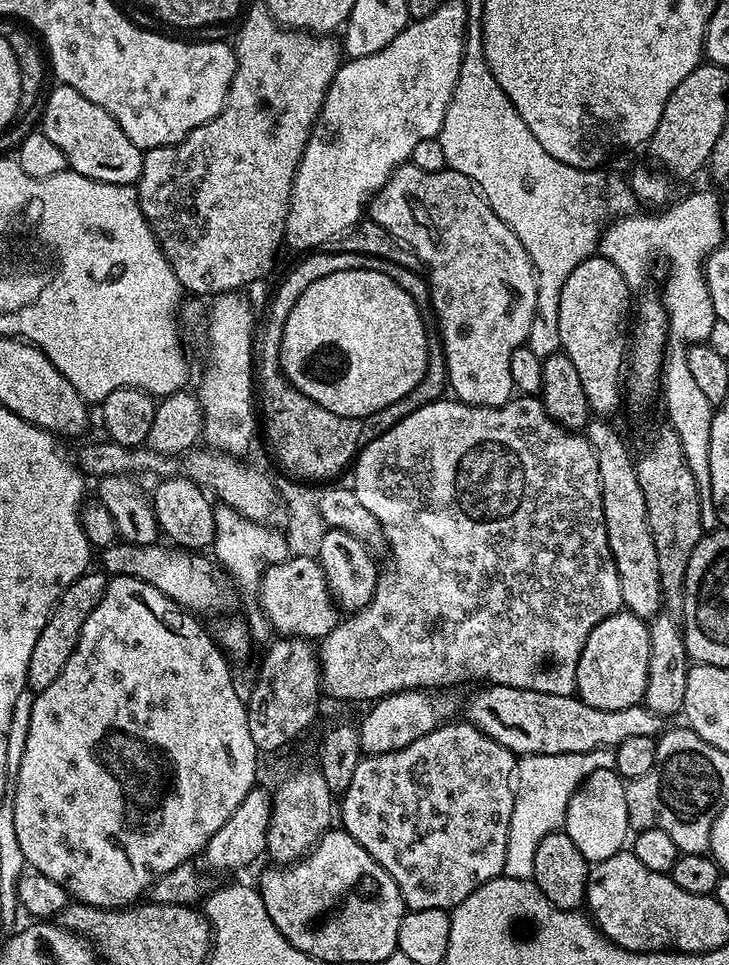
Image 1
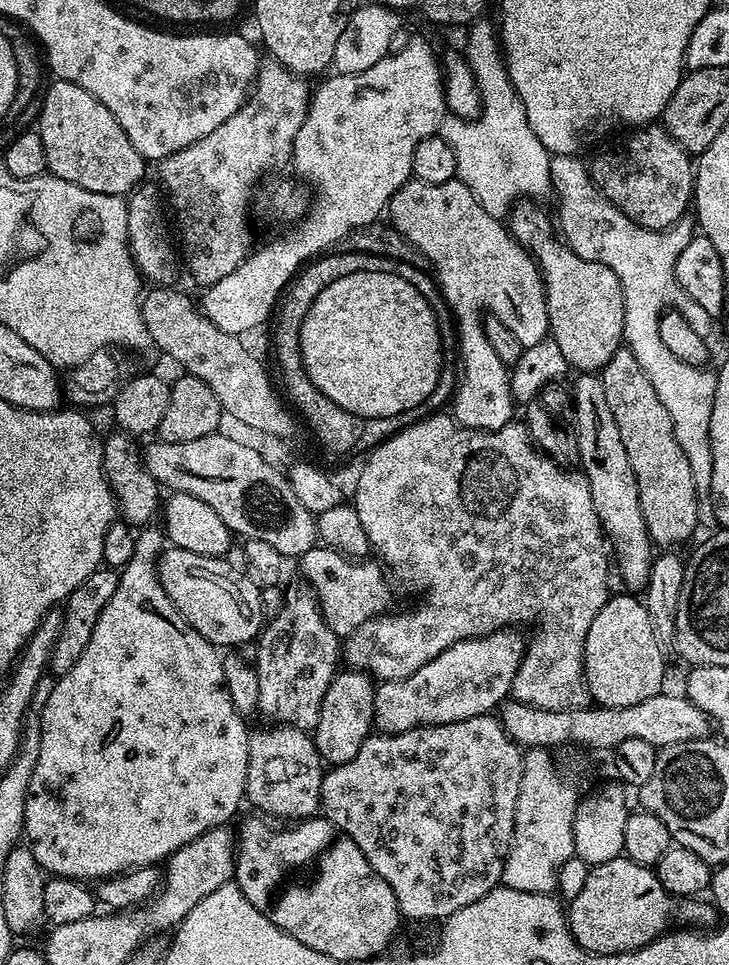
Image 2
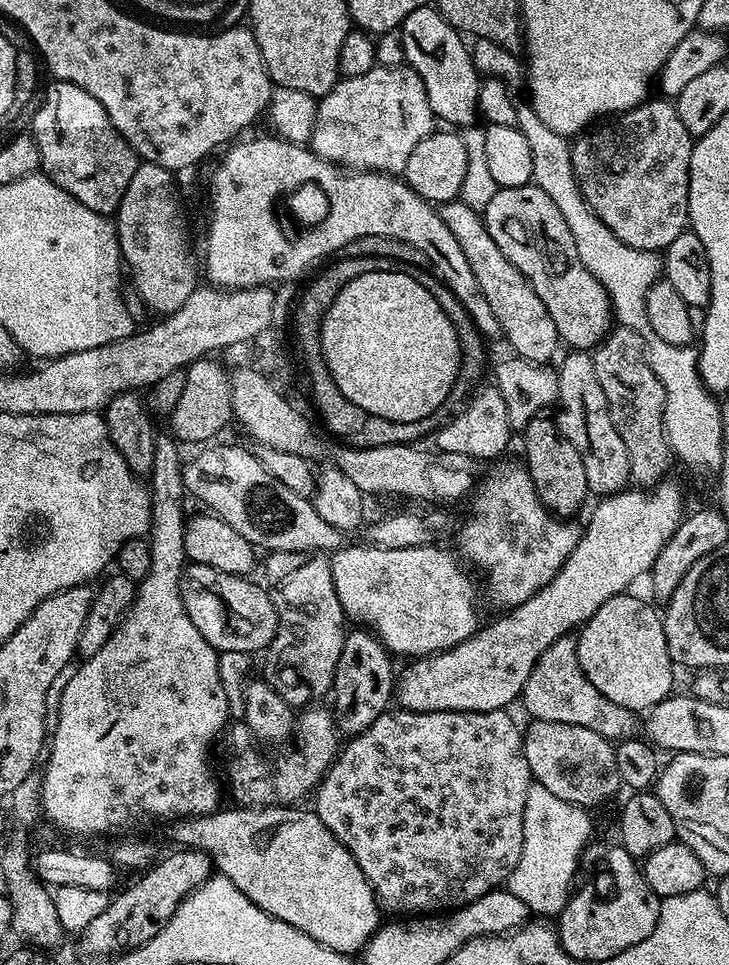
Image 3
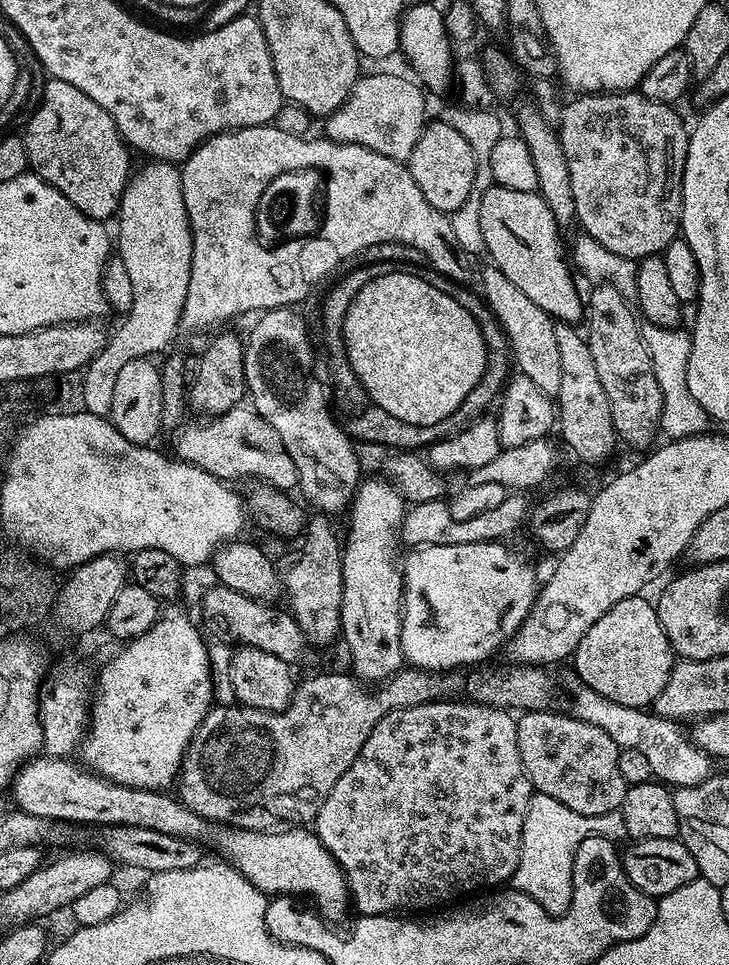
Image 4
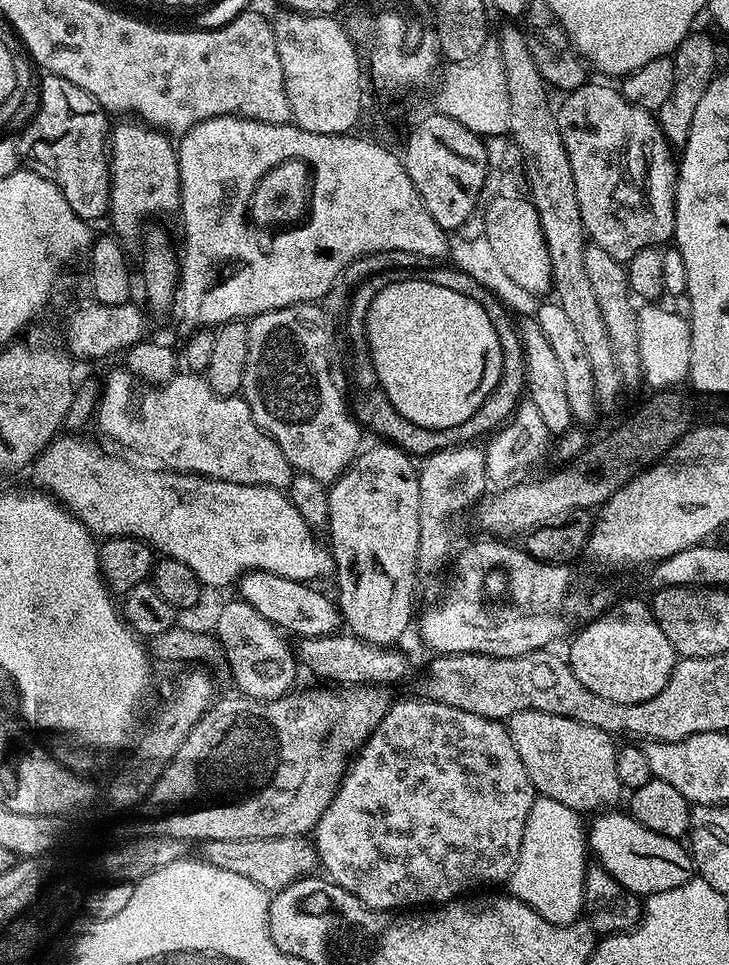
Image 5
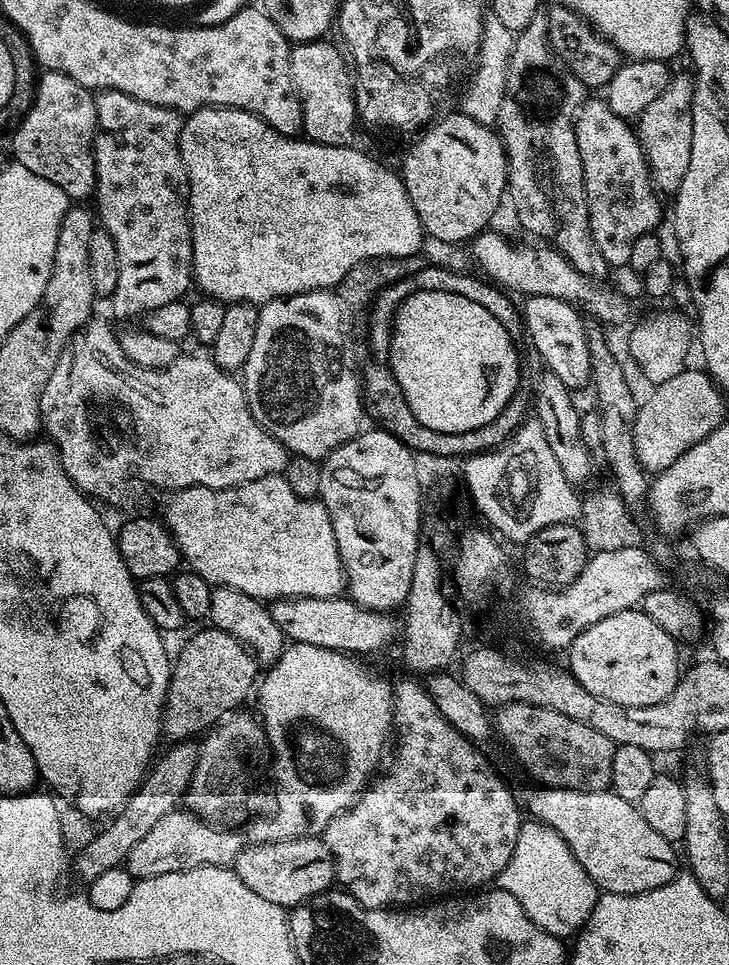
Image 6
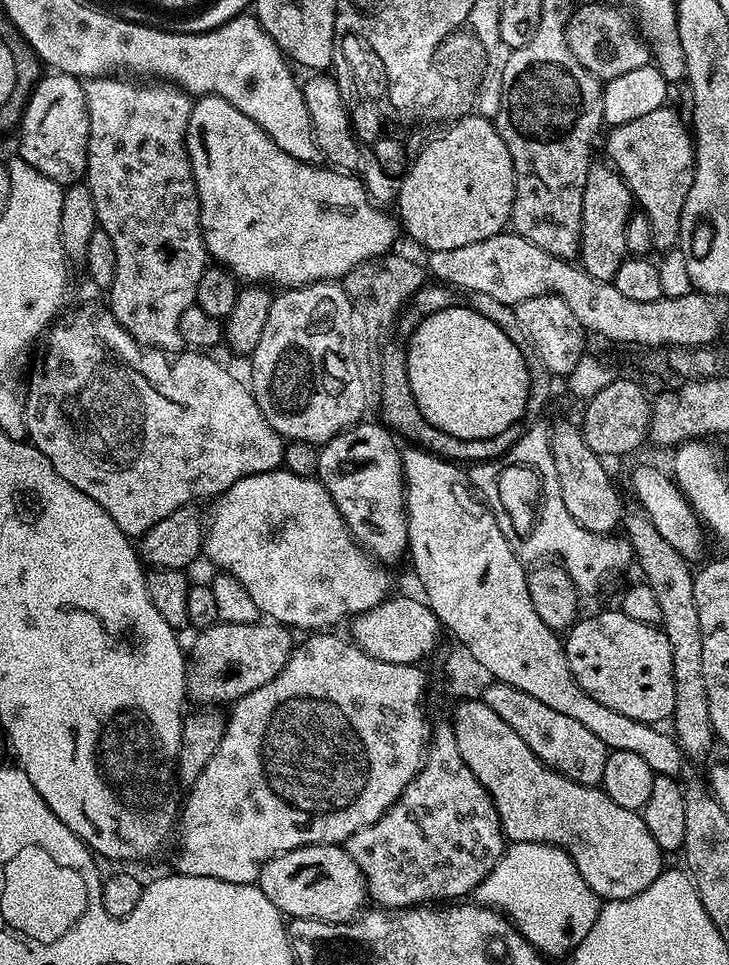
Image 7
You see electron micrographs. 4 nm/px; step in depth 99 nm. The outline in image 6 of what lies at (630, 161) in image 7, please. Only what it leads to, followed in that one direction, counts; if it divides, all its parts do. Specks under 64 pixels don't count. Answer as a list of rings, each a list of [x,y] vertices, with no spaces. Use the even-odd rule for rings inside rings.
[[[673,75],[666,90],[662,90],[662,94],[658,94],[658,98],[654,98],[654,102],[650,102],[635,121],[636,137],[648,160],[652,182],[661,193],[676,193],[682,186],[682,178],[686,178],[686,170],[690,170],[690,142],[694,142],[693,102],[693,77]]]

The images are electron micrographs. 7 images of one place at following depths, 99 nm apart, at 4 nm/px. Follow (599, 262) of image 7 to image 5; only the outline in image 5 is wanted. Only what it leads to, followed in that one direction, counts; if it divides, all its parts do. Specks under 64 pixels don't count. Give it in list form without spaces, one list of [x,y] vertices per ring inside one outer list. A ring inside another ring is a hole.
[[[589,82],[567,93],[563,99],[560,108],[558,104],[555,109],[556,125],[570,158],[570,170],[574,170],[578,210],[582,210],[582,222],[589,241],[602,246],[610,258],[621,262],[634,258],[638,250],[667,245],[676,234],[678,160],[657,117],[649,109],[627,100],[619,87],[611,88],[608,84]]]

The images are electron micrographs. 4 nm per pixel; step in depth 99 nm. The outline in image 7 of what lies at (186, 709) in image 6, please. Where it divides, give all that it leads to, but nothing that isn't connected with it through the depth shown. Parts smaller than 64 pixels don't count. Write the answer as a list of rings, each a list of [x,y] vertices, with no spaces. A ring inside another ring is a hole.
[[[275,622],[225,624],[203,629],[187,657],[186,696],[196,706],[228,706],[266,682],[286,666],[294,647],[293,633]],[[289,632],[289,633],[288,633]],[[225,704],[225,705],[224,705]]]

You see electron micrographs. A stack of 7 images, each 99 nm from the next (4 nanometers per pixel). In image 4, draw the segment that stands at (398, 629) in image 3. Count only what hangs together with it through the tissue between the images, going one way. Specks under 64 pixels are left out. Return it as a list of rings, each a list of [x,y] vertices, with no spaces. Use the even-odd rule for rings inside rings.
[[[466,542],[465,544],[455,544],[454,546],[434,546],[433,544],[421,547],[419,550],[412,550],[407,557],[402,560],[402,571],[404,573],[404,609],[402,610],[402,650],[404,659],[411,667],[424,668],[433,674],[447,674],[453,670],[463,669],[465,666],[480,666],[485,663],[487,656],[492,656],[496,651],[503,649],[511,640],[513,634],[526,622],[530,610],[536,601],[538,591],[538,579],[536,572],[528,565],[528,560],[524,556],[519,556],[516,552],[511,552],[507,548],[507,543],[493,542]]]

